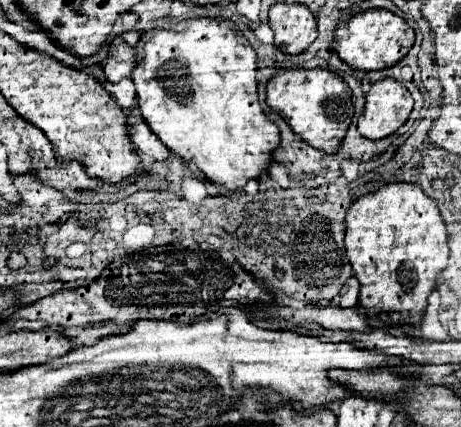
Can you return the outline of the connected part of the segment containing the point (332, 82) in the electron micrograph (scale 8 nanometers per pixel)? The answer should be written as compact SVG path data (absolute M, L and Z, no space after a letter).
M279 68L265 88L267 104L277 112L295 134L299 134L313 148L327 154L337 152L353 118L351 90L343 78L325 68Z

